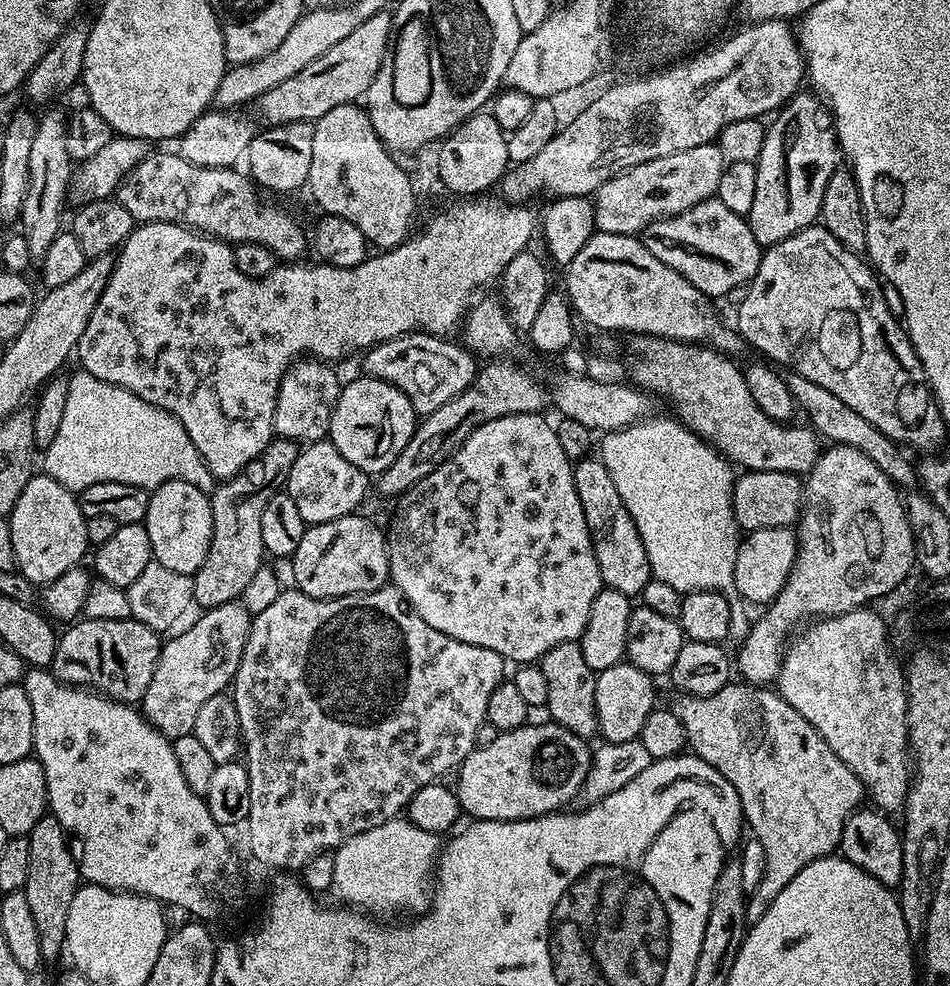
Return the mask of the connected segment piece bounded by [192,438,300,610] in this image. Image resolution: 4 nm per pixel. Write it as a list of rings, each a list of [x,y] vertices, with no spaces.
[[[273,439],[272,443],[254,458],[236,476],[217,483],[216,491],[211,493],[212,501],[212,541],[206,554],[206,562],[192,576],[193,601],[201,609],[217,608],[231,604],[243,597],[250,578],[265,567],[266,553],[262,542],[262,510],[275,492],[281,491],[288,483],[290,466],[298,458],[300,448],[293,440]]]

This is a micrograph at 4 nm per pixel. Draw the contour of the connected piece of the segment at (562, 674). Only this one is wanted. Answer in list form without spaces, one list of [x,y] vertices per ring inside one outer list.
[[[575,640],[562,642],[540,657],[538,661],[548,687],[548,703],[551,723],[560,724],[566,730],[585,738],[597,735],[596,711],[594,710],[594,686],[596,673],[586,666],[586,657],[582,655],[579,643]]]

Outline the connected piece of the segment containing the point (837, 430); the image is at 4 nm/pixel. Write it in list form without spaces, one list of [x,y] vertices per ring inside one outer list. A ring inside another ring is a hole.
[[[791,370],[785,371],[783,377],[787,389],[790,390],[791,396],[796,400],[797,407],[802,412],[805,412],[809,418],[807,420],[809,425],[823,439],[831,443],[850,445],[858,450],[862,450],[902,490],[910,490],[917,485],[917,467],[914,464],[911,465],[909,460],[900,453],[903,451],[895,440],[890,439],[889,436],[882,434],[876,427],[870,425],[866,418],[862,418],[860,414],[851,410],[846,402],[842,402],[840,398],[835,397],[830,390],[823,389],[817,383],[810,382],[808,379],[802,378],[797,372]]]

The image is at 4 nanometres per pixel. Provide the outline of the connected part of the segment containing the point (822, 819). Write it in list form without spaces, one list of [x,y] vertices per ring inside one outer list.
[[[729,682],[718,694],[709,696],[675,697],[677,700],[670,704],[672,713],[682,722],[688,739],[687,747],[701,760],[706,761],[734,790],[740,799],[740,811],[745,825],[752,827],[751,835],[762,842],[762,850],[766,854],[766,871],[762,874],[762,882],[746,896],[746,918],[753,925],[770,910],[770,902],[782,894],[790,878],[802,870],[802,866],[810,866],[823,856],[833,855],[839,849],[842,838],[842,826],[846,826],[846,818],[865,803],[866,793],[864,783],[830,750],[830,746],[786,702],[779,692],[768,686],[757,686],[747,682]]]

